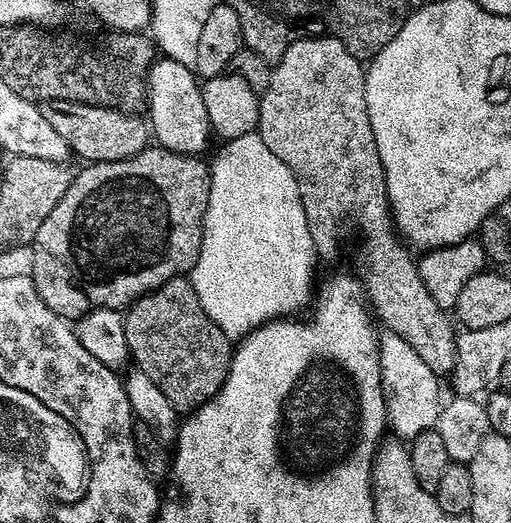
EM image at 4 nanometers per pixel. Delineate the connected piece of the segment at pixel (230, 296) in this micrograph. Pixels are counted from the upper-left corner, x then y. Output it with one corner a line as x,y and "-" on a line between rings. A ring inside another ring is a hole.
259,131
243,134
220,145
216,161
213,159
210,164
212,177
204,215
204,237
190,279
194,294
198,294
198,302
208,317
230,338
243,338
270,320
299,313
296,311
307,300
309,303
313,291
312,271
316,268
318,253
314,238
310,238
298,182
286,162
282,162
278,154
270,154
270,146
262,142

